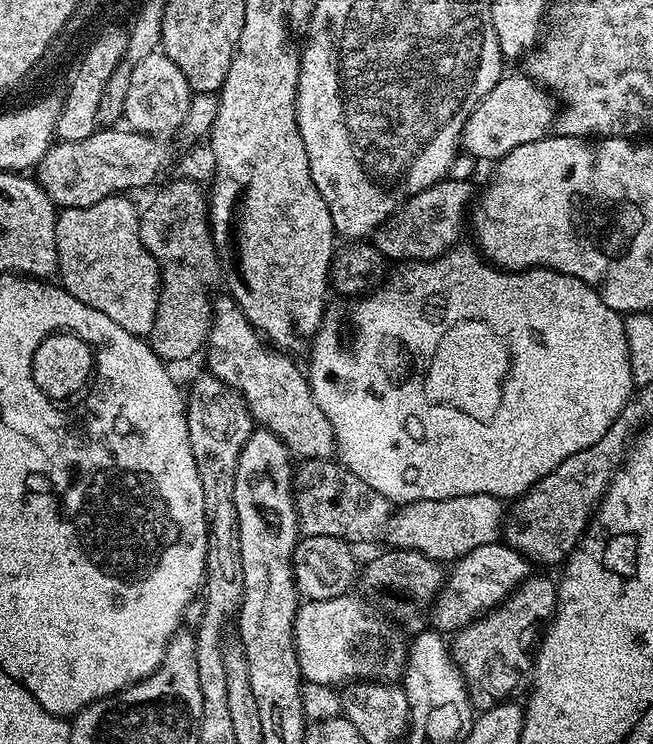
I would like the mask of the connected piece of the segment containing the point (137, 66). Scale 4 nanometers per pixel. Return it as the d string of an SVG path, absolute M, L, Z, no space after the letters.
M163 51L151 52L132 65L130 86L123 103L123 121L135 132L157 136L170 134L166 132L177 131L184 122L193 95L182 70Z

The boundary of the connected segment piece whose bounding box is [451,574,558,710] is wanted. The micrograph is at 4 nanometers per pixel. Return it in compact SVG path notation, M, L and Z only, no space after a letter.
M532 574L496 608L490 609L485 616L455 633L462 640L462 648L476 648L468 652L458 646L458 652L451 652L454 661L462 658L464 662L460 668L466 668L465 686L473 709L493 708L496 704L507 701L511 697L508 695L518 691L523 684L525 687L534 663L530 652L527 652L528 631L536 627L539 629L545 622L551 621L552 615L556 613L557 599L557 581L553 577L551 580L548 576Z

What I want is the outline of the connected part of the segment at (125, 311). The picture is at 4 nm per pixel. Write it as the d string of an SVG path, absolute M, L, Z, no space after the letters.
M117 194L85 208L65 208L57 215L58 280L78 302L102 310L131 336L148 338L160 305L160 268L142 246L140 212L127 198Z

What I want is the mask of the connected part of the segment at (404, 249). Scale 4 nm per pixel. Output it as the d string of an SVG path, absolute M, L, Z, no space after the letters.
M445 178L434 186L414 194L396 209L387 222L374 233L374 247L381 257L399 262L437 260L461 243L460 235L466 232L466 217L474 200L472 184L468 180Z

